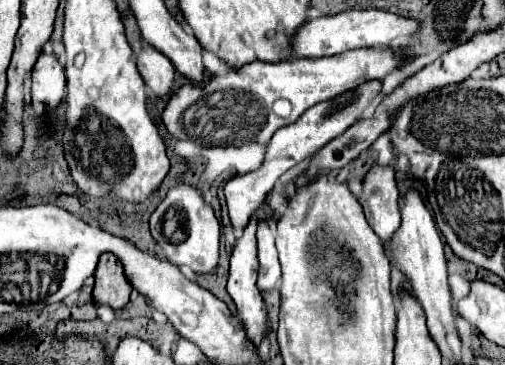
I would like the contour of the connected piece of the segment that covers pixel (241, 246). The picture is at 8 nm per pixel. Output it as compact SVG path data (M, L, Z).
M257 216L251 218L251 222L247 224L245 232L241 234L241 238L235 244L235 250L231 254L231 270L229 270L229 280L227 280L227 292L233 298L235 306L237 306L237 318L241 320L241 324L245 326L245 336L249 338L249 342L253 342L253 346L259 346L261 340L267 334L269 328L269 316L267 316L267 306L261 298L261 292L255 286L257 280L257 246L255 246L255 230L257 230Z

